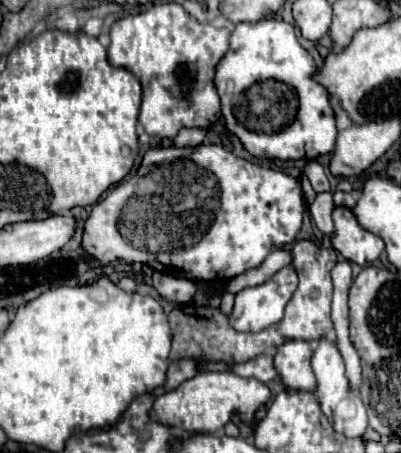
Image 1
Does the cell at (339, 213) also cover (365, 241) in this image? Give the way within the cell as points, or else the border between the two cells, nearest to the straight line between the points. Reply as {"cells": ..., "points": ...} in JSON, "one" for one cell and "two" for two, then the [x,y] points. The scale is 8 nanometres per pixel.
{"cells":"one","points":[[354,246]]}

